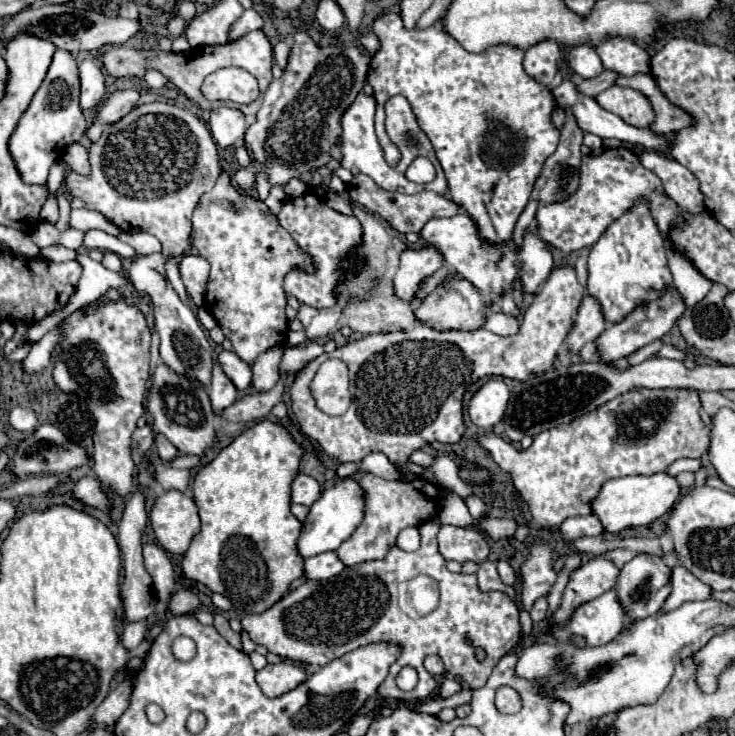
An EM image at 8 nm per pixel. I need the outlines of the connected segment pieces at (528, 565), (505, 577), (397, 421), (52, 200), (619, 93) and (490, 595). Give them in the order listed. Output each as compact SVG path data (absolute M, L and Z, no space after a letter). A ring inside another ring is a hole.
M533 544L531 556L521 566L523 572L523 588L521 588L521 604L525 610L531 610L533 602L539 596L545 596L553 582L557 580L557 574L551 566L551 548L547 544Z
M501 560L501 562L497 564L497 570L499 570L499 576L501 576L501 582L503 582L503 584L507 584L507 586L513 586L513 584L515 584L517 576L515 576L515 570L513 570L513 566L511 566L509 562Z
M557 266L553 268L549 280L541 286L533 304L525 310L521 328L515 336L501 338L485 328L479 328L473 332L453 332L453 330L437 332L429 326L419 324L417 328L409 332L369 334L361 340L335 348L333 352L321 354L291 384L291 400L293 400L293 412L297 416L297 422L301 430L311 440L317 440L321 448L329 456L333 456L337 462L359 462L363 460L363 456L371 452L383 452L395 464L395 462L405 462L409 452L419 450L423 444L431 444L435 440L447 442L447 444L459 442L461 436L465 434L463 394L467 386L477 382L477 378L485 378L485 376L505 376L513 380L527 380L531 374L543 374L545 370L549 370L555 362L559 346L563 344L567 332L573 326L573 312L577 312L583 296L585 296L585 286L579 284L575 268ZM327 358L339 358L349 366L353 402L351 402L351 408L341 416L327 416L325 412L317 410L313 394L311 394L311 380L317 368Z
M51 194L49 198L47 198L47 202L43 204L43 210L41 210L41 218L45 220L45 222L55 222L57 220L57 216L59 216L59 212L57 212L57 194Z
M611 86L595 98L605 110L621 116L627 124L645 128L655 122L655 110L645 94L633 88Z
M425 522L421 548L415 552L405 552L393 546L383 560L349 566L329 580L307 580L263 614L245 616L241 620L241 630L247 632L255 644L265 646L273 654L315 666L325 666L363 644L391 640L401 646L401 656L379 686L379 694L383 698L417 702L433 696L437 682L423 666L423 658L427 654L441 656L445 670L467 682L473 690L481 688L485 686L497 660L523 638L519 610L505 592L479 590L477 574L449 572L447 560L439 554L437 532L439 526L435 522ZM419 574L427 574L437 580L441 600L431 614L411 620L397 608L397 584ZM477 648L485 650L485 660L475 658ZM405 666L413 666L419 672L419 682L409 692L399 690L395 684L395 678Z

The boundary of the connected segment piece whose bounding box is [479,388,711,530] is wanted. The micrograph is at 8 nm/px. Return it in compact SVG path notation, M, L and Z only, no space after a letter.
M635 388L595 408L589 414L583 414L571 420L565 426L549 428L533 438L533 444L527 450L517 450L511 442L487 430L479 444L487 448L493 460L511 474L513 484L525 504L529 506L531 518L539 528L559 530L563 520L571 516L585 516L593 512L593 500L597 498L601 486L611 478L631 476L631 474L653 474L663 472L679 458L701 458L709 448L709 426L701 416L701 400L697 390L689 388L665 388L665 390L651 390L651 388Z

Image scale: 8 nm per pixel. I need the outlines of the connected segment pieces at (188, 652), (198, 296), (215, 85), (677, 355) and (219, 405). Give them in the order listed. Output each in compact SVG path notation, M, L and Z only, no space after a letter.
M179 636L175 642L173 642L173 656L181 662L189 662L193 656L195 656L195 644L191 638L187 636Z
M183 256L179 260L179 274L181 280L187 288L187 294L193 298L193 302L197 306L203 306L203 298L205 298L205 290L207 290L207 276L209 276L209 262L203 260L203 268L193 268L195 260L193 256Z
M223 68L209 74L201 92L207 100L231 100L237 104L251 104L259 96L255 76L241 68Z
M663 346L655 356L663 356L663 358L671 358L671 360L685 360L685 352L681 350L681 348L677 348L677 346Z
M215 362L215 366L213 366L213 380L211 380L211 388L207 392L209 392L209 398L211 398L211 404L213 404L215 412L225 410L239 396L239 390L229 380L229 376L225 376L225 372L223 372L219 362Z

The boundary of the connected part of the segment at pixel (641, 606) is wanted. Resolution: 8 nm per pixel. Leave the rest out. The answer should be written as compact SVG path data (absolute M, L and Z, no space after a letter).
M637 554L631 562L627 562L617 578L615 584L617 598L627 614L627 622L643 620L645 616L653 616L661 610L667 596L671 594L671 568L665 564L661 556L653 554Z

